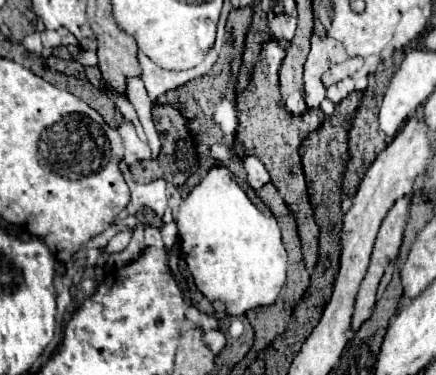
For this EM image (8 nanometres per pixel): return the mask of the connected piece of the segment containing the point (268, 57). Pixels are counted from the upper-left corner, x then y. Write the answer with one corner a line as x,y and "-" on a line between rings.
276,40
266,42
262,46
260,60
254,66
250,84
236,98
238,120
240,120
240,126
236,130
236,138
240,138
240,142
244,144
248,154
260,158
264,162
264,166
268,168
272,184
278,188
280,196
284,198
284,202
288,204
290,212
294,214
294,218
298,222
298,234
302,240
304,264
308,270
312,270
316,266
316,260
318,260
318,226
314,222
314,214
312,214
312,208
308,202
308,188
306,188
298,150
300,150
302,140
306,140
306,136
322,124
324,112
322,110
308,110
302,116
292,116
290,112
286,112
279,89
279,70
285,55
286,50

